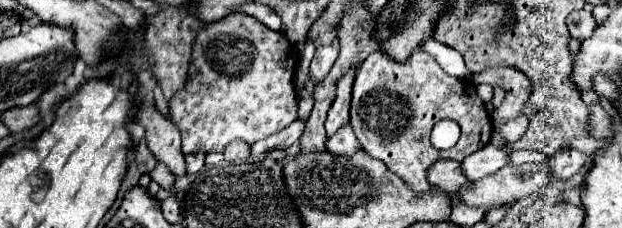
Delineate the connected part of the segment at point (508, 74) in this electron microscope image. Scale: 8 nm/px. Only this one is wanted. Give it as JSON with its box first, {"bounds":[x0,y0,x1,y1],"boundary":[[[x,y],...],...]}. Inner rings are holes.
{"bounds":[471,65,533,125],"boundary":[[[499,65],[499,67],[489,67],[481,73],[475,73],[471,75],[473,83],[479,85],[479,83],[489,83],[489,85],[499,85],[507,91],[507,97],[505,101],[501,103],[499,109],[493,111],[493,125],[501,125],[505,121],[511,121],[515,117],[519,117],[523,113],[523,109],[527,107],[527,101],[531,97],[531,91],[533,91],[533,83],[531,79],[515,69],[515,67],[507,67],[507,65]]]}

